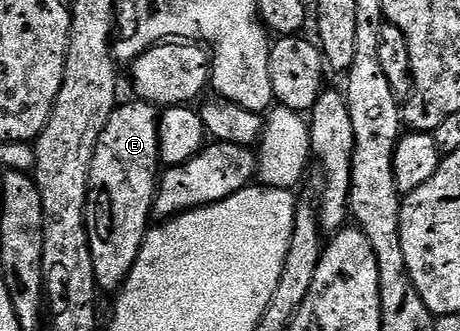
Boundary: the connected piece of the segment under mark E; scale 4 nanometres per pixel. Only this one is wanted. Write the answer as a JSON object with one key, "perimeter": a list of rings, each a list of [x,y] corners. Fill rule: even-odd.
{"perimeter":[[[122,102],[111,113],[103,133],[99,133],[99,141],[95,145],[95,157],[91,157],[85,224],[91,245],[91,261],[95,265],[95,281],[102,292],[120,291],[126,277],[131,273],[141,252],[145,236],[151,230],[149,219],[154,218],[153,202],[157,199],[159,180],[163,174],[160,145],[161,121],[158,108],[149,103],[132,102]]]}

